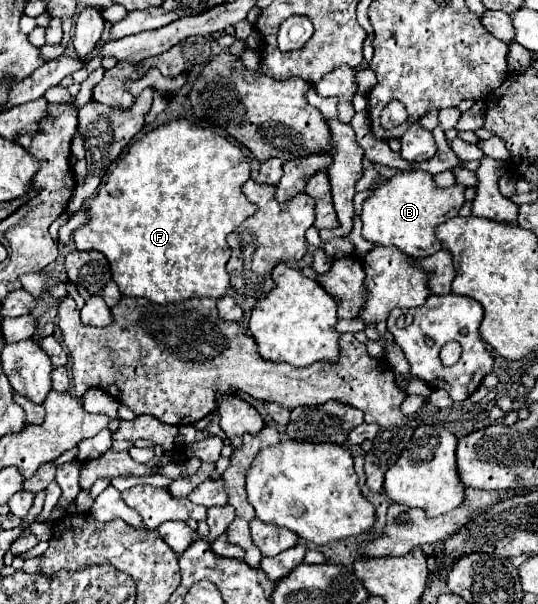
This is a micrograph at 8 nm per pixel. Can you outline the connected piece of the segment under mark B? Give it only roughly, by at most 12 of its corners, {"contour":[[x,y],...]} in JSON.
{"contour":[[386,181],[362,205],[362,237],[422,259],[464,187]]}

